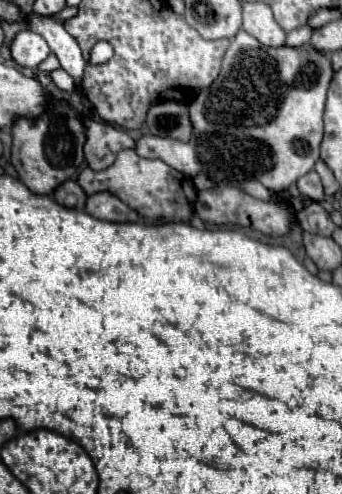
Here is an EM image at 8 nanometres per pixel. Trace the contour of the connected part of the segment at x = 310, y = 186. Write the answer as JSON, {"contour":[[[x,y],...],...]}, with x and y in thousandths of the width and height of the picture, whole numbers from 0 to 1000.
{"contour":[[[906,346],[895,354],[883,354],[871,362],[871,387],[918,407],[947,407],[947,391],[942,391],[942,374],[936,374],[936,358],[924,346]]]}

